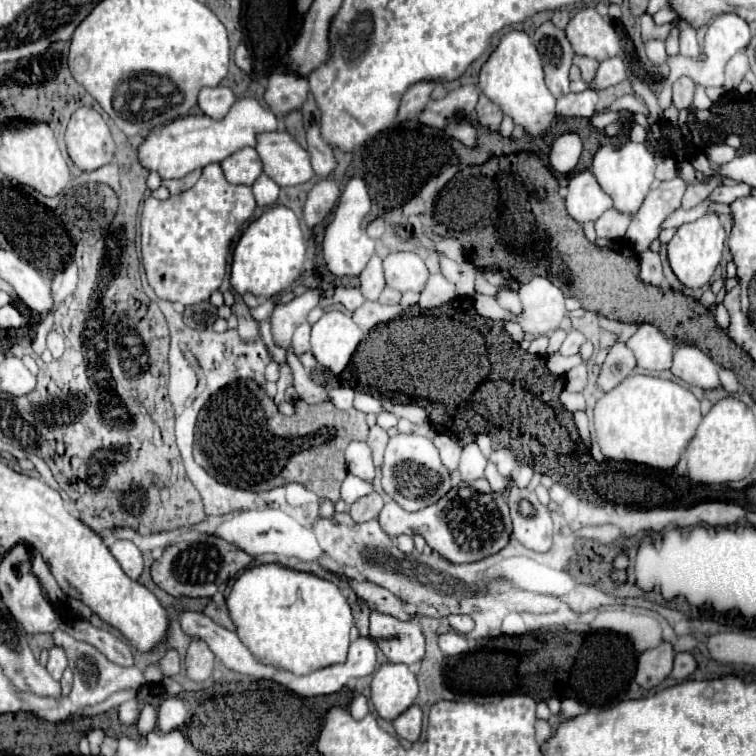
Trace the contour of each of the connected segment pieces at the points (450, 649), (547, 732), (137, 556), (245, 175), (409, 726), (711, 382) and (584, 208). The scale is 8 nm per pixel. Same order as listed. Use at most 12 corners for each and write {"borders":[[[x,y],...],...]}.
{"borders":[[[455,630],[439,636],[447,656],[467,652],[467,638]],[[537,720],[537,742],[543,744],[551,738],[551,726]],[[129,540],[109,546],[123,572],[137,580],[143,572],[141,550]],[[255,148],[221,162],[231,184],[251,186],[263,174]],[[415,704],[393,722],[399,738],[417,742],[423,712]],[[677,346],[671,372],[719,390],[719,366],[695,346]],[[595,176],[569,182],[567,212],[579,224],[611,208]]]}

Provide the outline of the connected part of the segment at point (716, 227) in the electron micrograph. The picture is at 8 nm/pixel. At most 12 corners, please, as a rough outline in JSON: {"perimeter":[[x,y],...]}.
{"perimeter":[[715,212],[683,224],[667,244],[687,288],[709,284],[725,230]]}

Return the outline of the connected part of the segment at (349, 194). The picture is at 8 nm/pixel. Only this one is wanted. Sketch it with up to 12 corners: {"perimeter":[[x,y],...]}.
{"perimeter":[[351,178],[325,230],[331,274],[359,276],[375,254],[361,222],[371,198]]}

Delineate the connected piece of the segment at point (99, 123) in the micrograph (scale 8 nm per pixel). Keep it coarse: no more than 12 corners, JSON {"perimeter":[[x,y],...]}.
{"perimeter":[[93,108],[73,112],[65,130],[81,170],[109,164],[109,126]]}

